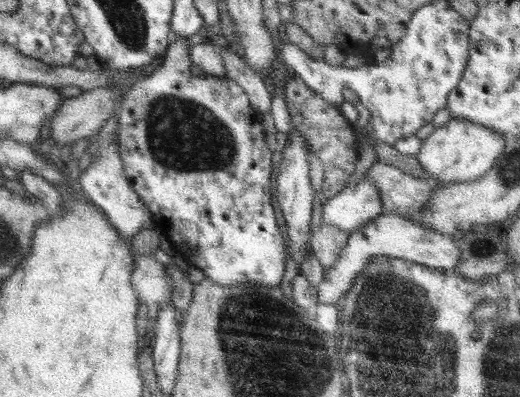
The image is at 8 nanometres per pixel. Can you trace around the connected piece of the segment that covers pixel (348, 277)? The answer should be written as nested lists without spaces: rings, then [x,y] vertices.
[[[383,213],[374,221],[366,223],[360,231],[349,234],[347,245],[344,245],[344,249],[340,251],[338,261],[330,269],[324,268],[322,282],[315,285],[318,290],[317,303],[338,304],[342,296],[351,288],[354,278],[368,266],[370,258],[386,254],[442,270],[452,270],[457,263],[460,263],[460,248],[452,236],[423,228],[420,224],[402,216]]]

